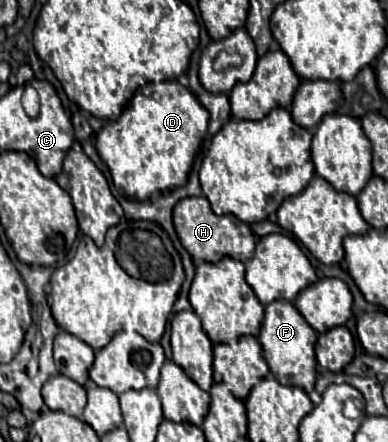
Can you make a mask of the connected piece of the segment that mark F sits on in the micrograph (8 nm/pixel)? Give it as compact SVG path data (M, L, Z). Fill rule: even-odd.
M274 301L266 305L264 309L264 321L262 321L262 333L258 335L258 341L264 349L266 363L270 367L270 373L274 379L282 385L294 385L304 389L306 393L314 391L316 383L316 355L314 355L314 345L316 345L318 335L310 325L304 321L304 317L294 309L292 301Z

